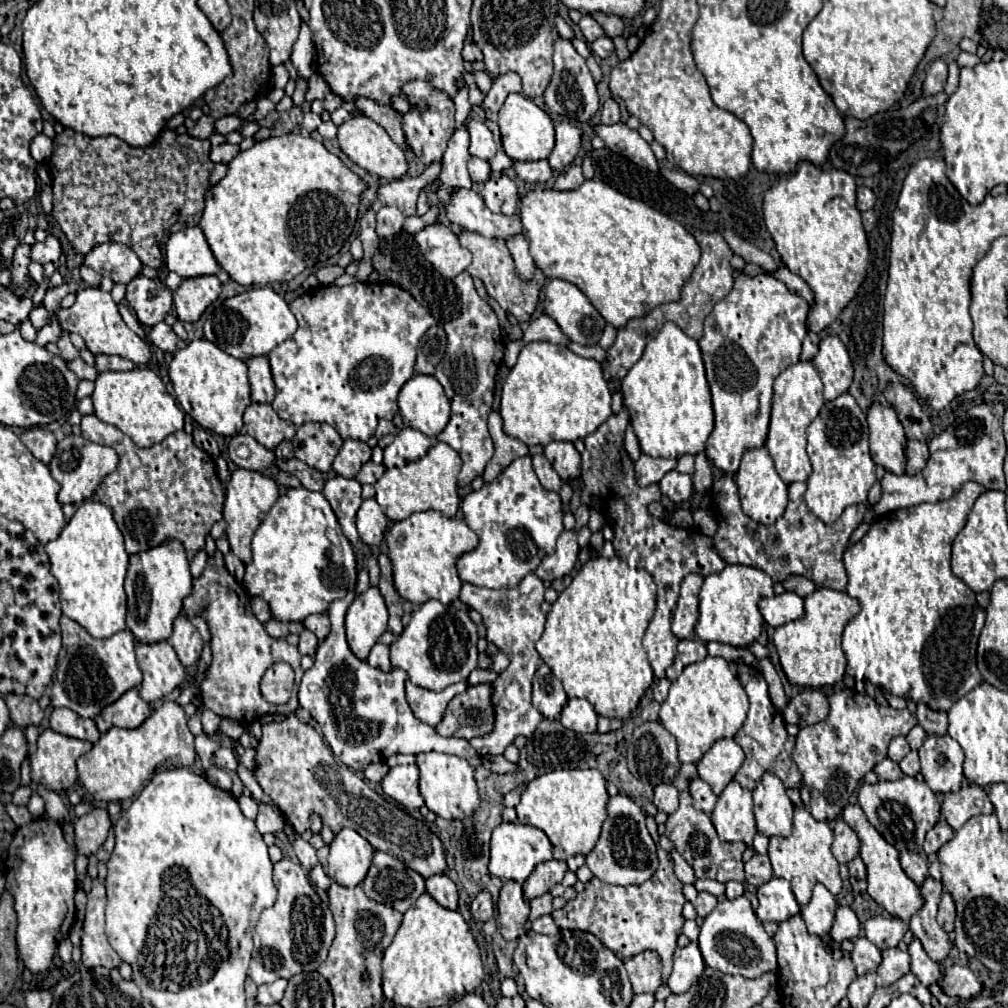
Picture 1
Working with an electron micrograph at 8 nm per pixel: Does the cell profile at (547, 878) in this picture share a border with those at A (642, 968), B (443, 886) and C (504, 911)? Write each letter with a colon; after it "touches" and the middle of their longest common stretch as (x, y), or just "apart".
A: apart
B: apart
C: touches (523, 892)

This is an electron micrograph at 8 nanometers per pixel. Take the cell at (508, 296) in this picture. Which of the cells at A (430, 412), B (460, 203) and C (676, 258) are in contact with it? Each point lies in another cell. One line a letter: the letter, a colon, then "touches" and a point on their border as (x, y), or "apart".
A: apart
B: touches (483, 235)
C: touches (542, 272)

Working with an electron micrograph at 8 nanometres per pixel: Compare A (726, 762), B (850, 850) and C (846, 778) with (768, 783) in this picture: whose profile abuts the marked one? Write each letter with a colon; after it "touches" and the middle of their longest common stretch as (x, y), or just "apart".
A: apart
B: apart
C: apart

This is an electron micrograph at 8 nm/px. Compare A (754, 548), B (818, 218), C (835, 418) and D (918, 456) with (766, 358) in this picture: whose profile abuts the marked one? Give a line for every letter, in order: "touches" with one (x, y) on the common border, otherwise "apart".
A: touches (727, 472)
B: touches (807, 319)
C: apart
D: apart

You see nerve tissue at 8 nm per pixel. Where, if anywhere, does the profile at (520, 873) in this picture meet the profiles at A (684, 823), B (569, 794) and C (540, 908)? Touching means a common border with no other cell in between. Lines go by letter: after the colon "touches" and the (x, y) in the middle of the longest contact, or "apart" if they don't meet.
A: apart
B: touches (537, 828)
C: apart

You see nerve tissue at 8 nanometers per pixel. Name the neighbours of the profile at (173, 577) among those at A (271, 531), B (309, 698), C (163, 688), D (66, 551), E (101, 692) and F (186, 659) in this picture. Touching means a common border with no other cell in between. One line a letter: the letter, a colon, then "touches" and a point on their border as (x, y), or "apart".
A: apart
B: apart
C: touches (150, 644)
D: touches (125, 591)
E: touches (131, 633)
F: touches (172, 627)

